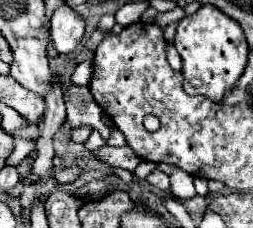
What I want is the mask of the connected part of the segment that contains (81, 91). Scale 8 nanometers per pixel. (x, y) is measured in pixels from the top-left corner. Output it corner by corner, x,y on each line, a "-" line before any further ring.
72,84
62,90
62,96
66,105
67,121
72,128
90,126
92,130
98,130
104,140
110,136
110,130
102,124
102,108
94,102
88,86

